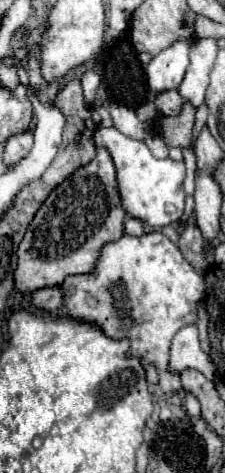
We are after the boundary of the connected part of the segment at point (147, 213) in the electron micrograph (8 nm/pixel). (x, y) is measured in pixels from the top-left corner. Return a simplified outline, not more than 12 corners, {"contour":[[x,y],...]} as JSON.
{"contour":[[98,129],[122,209],[152,227],[184,211],[184,163]]}

